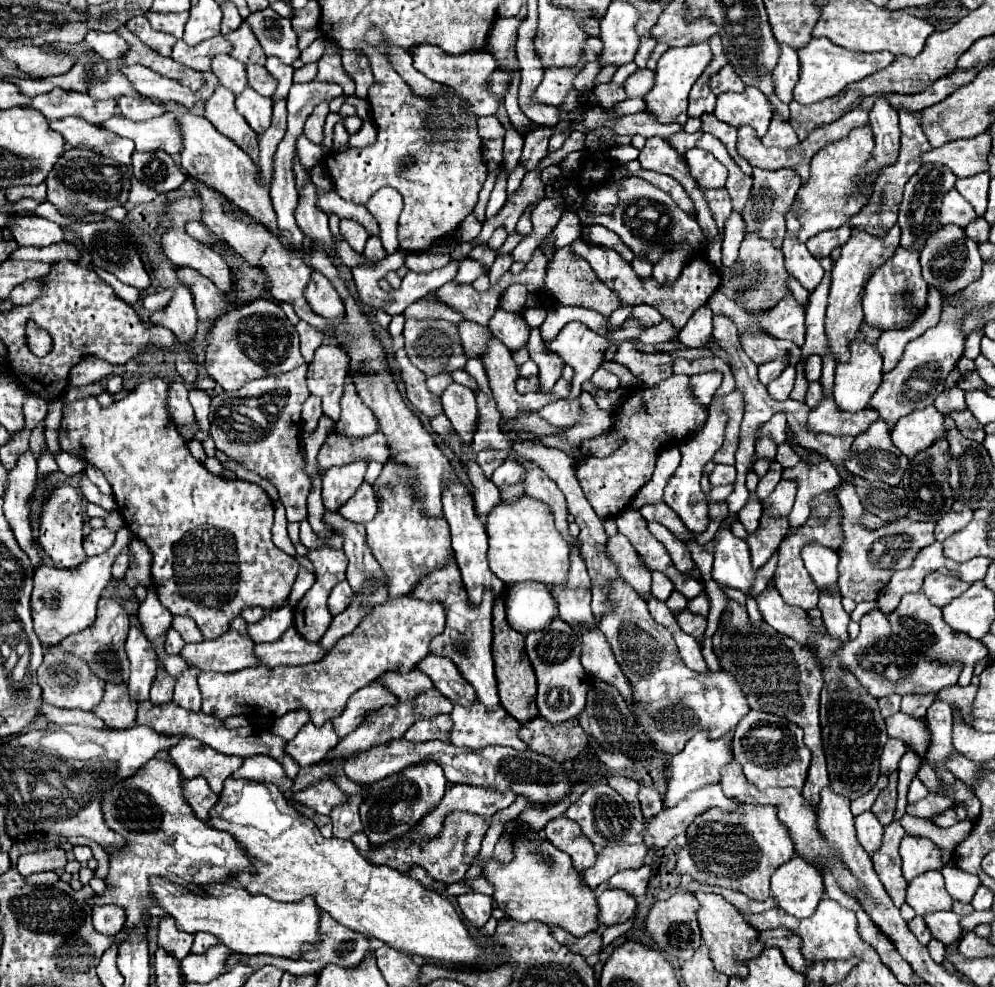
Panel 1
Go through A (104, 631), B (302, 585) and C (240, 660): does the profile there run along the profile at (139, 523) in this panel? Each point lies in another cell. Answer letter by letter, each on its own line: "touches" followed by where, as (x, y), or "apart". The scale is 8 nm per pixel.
A: apart
B: touches (293, 584)
C: touches (217, 637)

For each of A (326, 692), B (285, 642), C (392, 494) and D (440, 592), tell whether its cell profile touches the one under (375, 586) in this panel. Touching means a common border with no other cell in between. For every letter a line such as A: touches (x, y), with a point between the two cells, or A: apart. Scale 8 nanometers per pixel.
A: touches (358, 625)
B: touches (322, 646)
C: touches (376, 560)
D: apart

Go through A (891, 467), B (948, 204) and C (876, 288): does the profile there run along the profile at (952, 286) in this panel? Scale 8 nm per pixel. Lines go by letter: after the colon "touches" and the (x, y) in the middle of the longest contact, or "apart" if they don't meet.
A: apart
B: touches (953, 223)
C: touches (920, 269)

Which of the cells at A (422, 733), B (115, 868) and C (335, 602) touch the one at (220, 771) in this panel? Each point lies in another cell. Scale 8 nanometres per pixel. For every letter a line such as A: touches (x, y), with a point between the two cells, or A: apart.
A: apart
B: touches (177, 769)
C: apart

